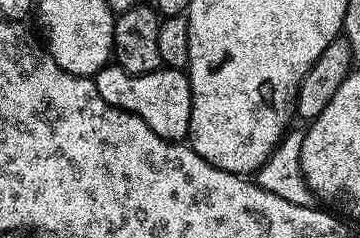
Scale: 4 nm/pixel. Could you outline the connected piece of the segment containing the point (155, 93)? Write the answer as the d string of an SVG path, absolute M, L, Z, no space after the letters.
M107 66L101 68L92 79L104 102L108 102L113 108L136 114L144 122L148 122L148 126L152 126L152 130L156 130L160 138L182 142L189 137L192 90L189 75L183 69L163 66L154 72L134 76L123 68Z

